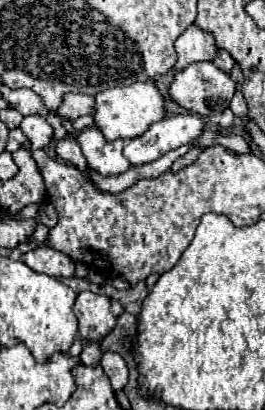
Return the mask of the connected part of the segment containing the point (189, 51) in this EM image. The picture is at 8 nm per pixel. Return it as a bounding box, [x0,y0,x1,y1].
[174,25,218,71]

